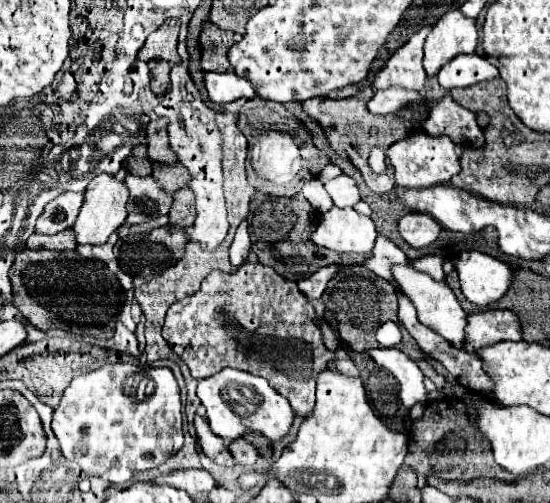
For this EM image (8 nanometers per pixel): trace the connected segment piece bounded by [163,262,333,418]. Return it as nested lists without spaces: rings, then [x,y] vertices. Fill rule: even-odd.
[[[245,262],[235,272],[213,270],[201,282],[201,290],[191,298],[171,304],[163,324],[163,338],[171,350],[189,366],[191,376],[201,380],[221,368],[237,368],[259,374],[289,400],[299,418],[309,416],[315,406],[315,378],[333,362],[333,352],[323,346],[321,330],[315,326],[315,310],[309,300],[299,292],[297,284],[279,276],[273,268],[263,264]]]

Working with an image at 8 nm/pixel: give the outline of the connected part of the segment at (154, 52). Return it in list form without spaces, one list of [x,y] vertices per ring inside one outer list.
[[[167,18],[143,44],[137,58],[141,62],[165,60],[171,64],[181,62],[177,56],[177,36],[179,36],[179,20]]]

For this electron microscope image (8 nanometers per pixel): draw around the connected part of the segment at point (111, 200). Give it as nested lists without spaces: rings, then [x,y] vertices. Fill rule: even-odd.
[[[109,174],[95,176],[85,190],[85,204],[81,206],[81,212],[79,212],[75,226],[73,226],[77,244],[103,246],[107,242],[107,238],[125,222],[125,218],[127,218],[127,208],[125,208],[127,198],[129,198],[129,190],[125,188],[123,182],[117,182]]]

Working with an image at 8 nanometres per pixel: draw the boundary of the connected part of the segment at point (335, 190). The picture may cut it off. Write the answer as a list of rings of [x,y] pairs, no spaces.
[[[339,174],[337,178],[329,180],[329,182],[325,184],[325,190],[327,190],[327,194],[331,196],[333,204],[339,206],[339,208],[355,206],[355,204],[361,200],[357,184],[355,184],[353,178],[347,176],[347,174]]]

